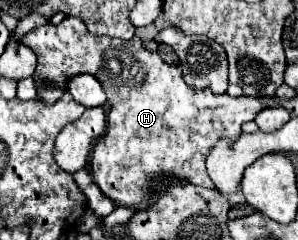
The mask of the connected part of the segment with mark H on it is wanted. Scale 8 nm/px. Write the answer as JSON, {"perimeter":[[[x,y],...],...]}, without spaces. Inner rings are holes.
{"perimeter":[[[66,17],[58,25],[38,27],[22,37],[38,55],[36,85],[38,97],[44,103],[56,101],[66,93],[66,81],[80,73],[94,75],[108,97],[108,129],[92,151],[92,177],[96,185],[114,203],[138,209],[156,197],[156,189],[168,185],[172,177],[216,189],[206,173],[206,157],[214,143],[222,137],[236,141],[240,127],[252,121],[262,107],[278,105],[276,97],[230,97],[214,95],[210,91],[194,93],[186,87],[176,65],[168,65],[158,53],[142,47],[138,37],[130,41],[110,39],[106,35],[90,35],[86,25],[78,17]],[[42,79],[54,81],[54,87],[46,87]]]}

